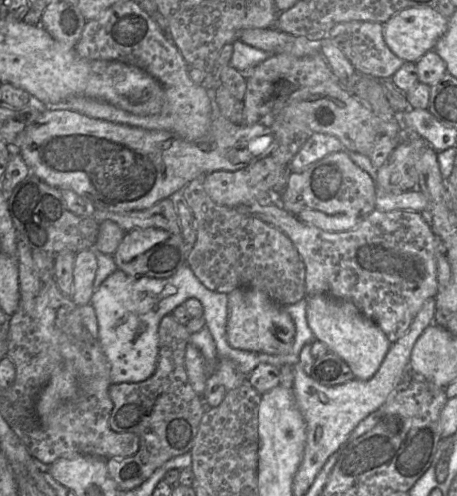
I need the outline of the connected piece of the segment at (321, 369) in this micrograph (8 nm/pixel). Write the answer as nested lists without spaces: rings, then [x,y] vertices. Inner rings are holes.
[[[328,352],[315,359],[311,378],[324,386],[340,385],[353,380],[354,374],[349,365],[337,354]]]

